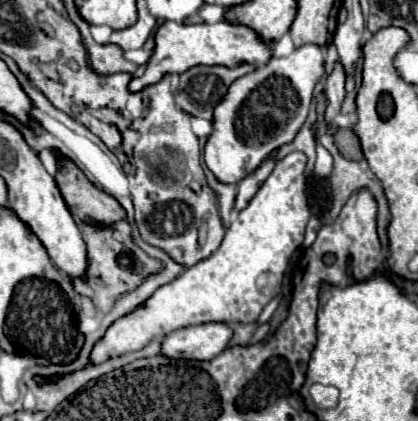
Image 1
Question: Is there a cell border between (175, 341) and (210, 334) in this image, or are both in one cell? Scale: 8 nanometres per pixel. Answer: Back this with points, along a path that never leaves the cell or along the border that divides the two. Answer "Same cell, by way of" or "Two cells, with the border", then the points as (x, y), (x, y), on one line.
Same cell, by way of (176, 342)

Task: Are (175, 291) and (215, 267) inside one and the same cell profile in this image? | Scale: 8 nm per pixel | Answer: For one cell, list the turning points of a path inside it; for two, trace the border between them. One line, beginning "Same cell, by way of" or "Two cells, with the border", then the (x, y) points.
Same cell, by way of (199, 275)

